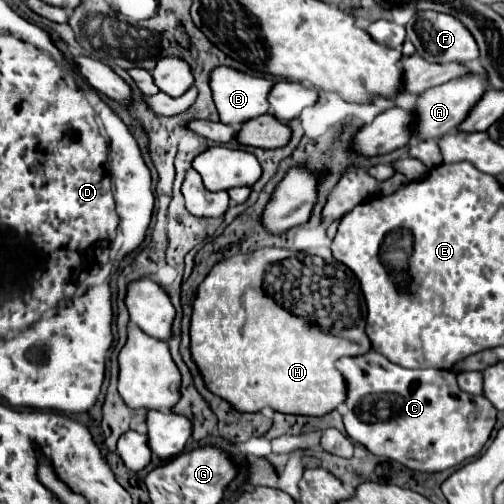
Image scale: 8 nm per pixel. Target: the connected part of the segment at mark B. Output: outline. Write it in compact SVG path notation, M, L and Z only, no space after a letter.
M218 66L210 72L210 90L212 90L214 104L218 108L220 122L224 122L228 126L234 126L236 130L240 130L246 120L270 112L268 94L270 94L272 86L274 86L274 80L254 78L254 76L248 76L244 72L234 70L230 66Z

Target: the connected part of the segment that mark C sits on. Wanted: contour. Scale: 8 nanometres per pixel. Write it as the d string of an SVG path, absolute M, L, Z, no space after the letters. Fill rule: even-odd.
M374 350L362 356L340 358L336 362L336 368L340 370L340 374L344 374L348 386L348 412L344 414L346 434L352 440L360 442L368 452L392 458L410 470L444 472L462 464L464 460L476 456L482 450L496 424L496 410L488 402L488 398L462 392L456 384L456 376L452 370L408 370L388 362L388 358Z

